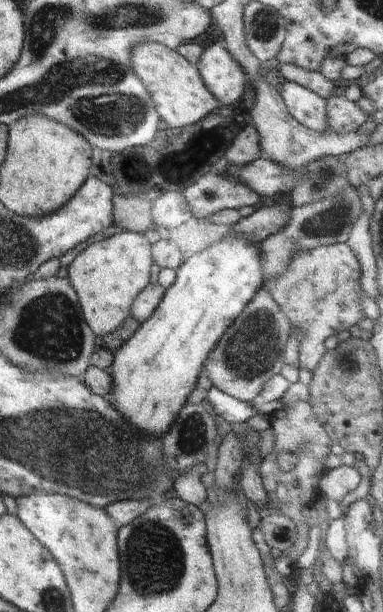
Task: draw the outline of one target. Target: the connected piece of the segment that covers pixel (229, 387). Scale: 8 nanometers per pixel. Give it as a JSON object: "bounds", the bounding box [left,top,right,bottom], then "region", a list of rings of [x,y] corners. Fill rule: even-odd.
{"bounds":[204,285,292,404],"region":[[[264,285],[260,286],[207,357],[204,367],[209,371],[212,387],[250,404],[261,392],[266,380],[280,374],[285,364],[284,347],[292,328],[291,321],[274,301],[270,291]]]}

